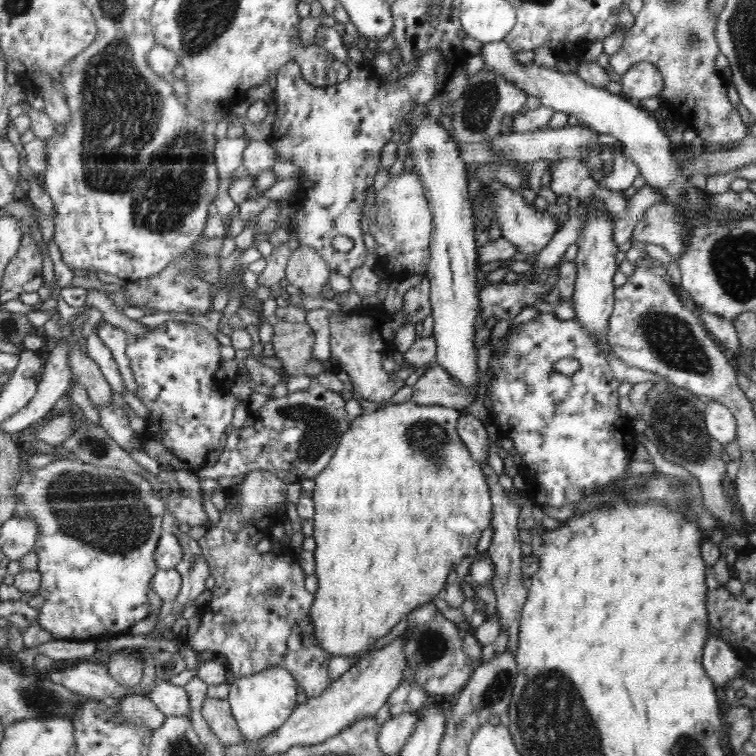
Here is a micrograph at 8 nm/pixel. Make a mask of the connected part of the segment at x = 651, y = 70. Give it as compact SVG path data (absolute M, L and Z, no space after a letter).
M640 62L621 75L622 94L635 103L656 97L664 90L662 73L654 64Z

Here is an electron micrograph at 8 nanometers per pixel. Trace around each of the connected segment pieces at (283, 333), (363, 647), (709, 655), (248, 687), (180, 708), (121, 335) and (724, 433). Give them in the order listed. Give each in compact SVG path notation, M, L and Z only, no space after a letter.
M277 319L273 324L274 357L282 362L290 376L308 375L316 378L325 370L323 362L312 356L315 345L315 330L308 323L292 323Z
M410 400L404 403L373 407L369 413L363 412L353 419L349 429L343 432L335 456L330 460L323 472L315 477L316 486L312 499L315 505L314 534L316 548L314 553L315 574L318 578L318 591L311 607L312 633L318 645L333 656L353 656L362 658L372 652L370 648L379 638L386 636L393 626L396 626L404 616L412 610L420 608L422 604L430 604L435 596L444 593L446 577L450 567L458 560L476 551L482 533L490 527L492 522L492 500L490 489L481 465L470 454L468 447L460 438L457 431L457 420L461 410L436 404L418 404Z
M710 632L704 646L704 668L710 679L714 681L714 687L726 690L729 686L728 682L743 666L734 649L726 641Z
M272 665L260 672L243 676L240 678L230 678L229 695L227 701L230 703L232 714L240 733L242 733L242 744L249 745L254 742L264 740L268 733L281 727L284 721L292 714L293 708L299 704L296 701L298 692L296 691L296 679L292 673L284 667Z
M156 680L148 697L166 716L184 715L190 717L188 694L182 686L176 686L169 681Z
M100 321L97 328L97 333L106 347L110 348L112 357L118 364L122 380L125 387L135 395L138 385L134 380L134 375L130 366L129 358L126 351L127 334L121 328L116 328L106 321Z
M708 401L705 405L705 427L708 434L722 445L737 439L737 420L732 411L720 401Z

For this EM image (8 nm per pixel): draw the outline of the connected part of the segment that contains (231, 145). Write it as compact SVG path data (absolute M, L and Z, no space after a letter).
M246 136L240 138L222 138L215 144L214 158L216 159L216 169L218 178L226 178L232 174L243 162L244 148L248 146L251 139Z

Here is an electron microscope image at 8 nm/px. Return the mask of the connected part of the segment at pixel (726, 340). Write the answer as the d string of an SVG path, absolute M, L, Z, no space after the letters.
M680 284L673 286L673 292L675 292L683 301L684 304L694 313L696 313L705 328L710 332L710 335L715 339L722 342L722 344L736 354L740 353L740 342L737 330L733 325L733 321L724 319L718 315L708 313L704 309L700 308L700 305L696 305L694 301L690 298L688 291L684 290Z

